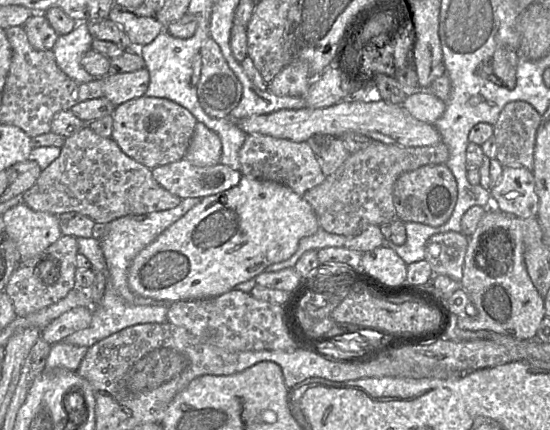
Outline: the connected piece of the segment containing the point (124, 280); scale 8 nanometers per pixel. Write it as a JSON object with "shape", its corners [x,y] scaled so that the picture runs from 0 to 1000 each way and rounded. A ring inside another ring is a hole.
{"shape":[[[367,460],[331,463],[318,484],[284,491],[265,500],[227,502],[205,512],[187,526],[178,526],[176,551],[195,609],[198,649],[207,674],[233,705],[244,709],[276,709],[307,714],[315,702],[293,700],[260,691],[242,679],[233,656],[233,633],[244,600],[269,570],[280,563],[307,526],[335,502],[347,484],[358,477]]]}

